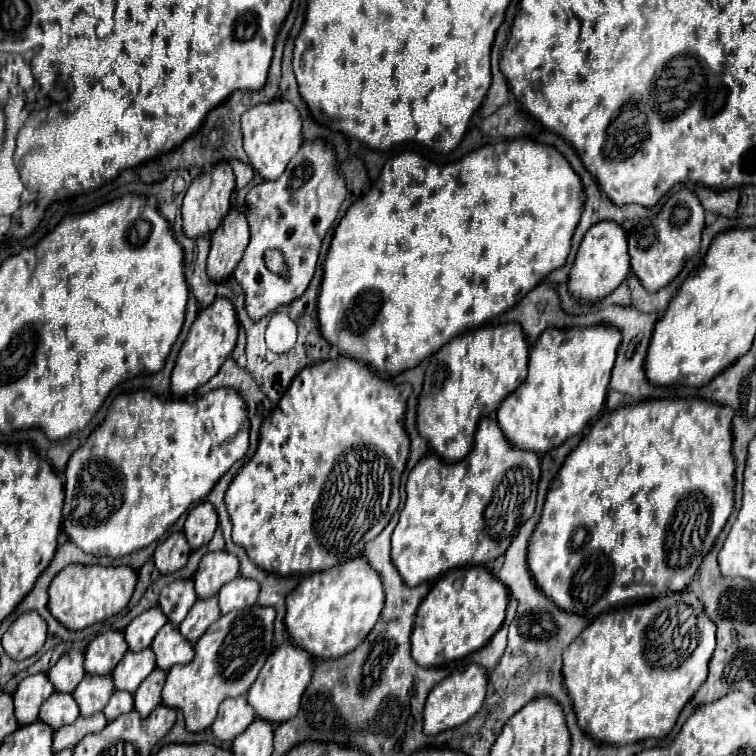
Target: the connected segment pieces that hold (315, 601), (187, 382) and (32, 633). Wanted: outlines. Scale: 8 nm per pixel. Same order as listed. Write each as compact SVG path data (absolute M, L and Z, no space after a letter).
M352 558L334 570L306 576L286 598L286 630L292 642L312 658L334 660L352 652L374 628L384 608L384 588L378 572L364 560Z
M220 298L214 302L214 306L208 306L206 310L198 312L198 318L194 320L180 352L176 358L176 366L170 376L170 390L176 398L184 398L186 394L192 394L196 388L206 384L224 364L224 360L230 356L230 352L236 346L238 338L238 320L234 314L234 306L230 300Z
M38 612L18 616L2 638L2 646L12 660L34 656L46 642L46 622Z

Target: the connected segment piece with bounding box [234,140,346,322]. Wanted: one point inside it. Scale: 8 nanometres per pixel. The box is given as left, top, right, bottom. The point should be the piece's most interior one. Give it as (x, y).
(293, 213)

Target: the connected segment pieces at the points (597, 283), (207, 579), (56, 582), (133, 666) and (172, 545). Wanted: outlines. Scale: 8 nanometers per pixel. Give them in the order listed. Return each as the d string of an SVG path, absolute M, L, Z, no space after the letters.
M598 222L594 224L578 250L578 258L570 270L568 280L568 292L572 298L576 298L582 304L594 304L608 296L612 290L616 290L630 272L630 256L628 256L628 244L626 244L626 232L622 226L614 222Z
M220 550L220 552L208 552L196 574L194 574L194 586L198 598L210 598L220 592L220 588L228 582L232 582L238 576L238 558L234 554Z
M72 564L56 574L48 588L48 610L52 616L70 630L84 630L96 622L102 622L122 612L132 598L136 586L136 572L130 566L106 568Z
M150 648L140 652L126 652L112 672L114 688L134 694L142 684L142 680L148 678L148 674L154 668L156 668L156 658Z
M174 532L154 550L154 564L162 574L172 574L186 566L190 556L190 546L184 532Z

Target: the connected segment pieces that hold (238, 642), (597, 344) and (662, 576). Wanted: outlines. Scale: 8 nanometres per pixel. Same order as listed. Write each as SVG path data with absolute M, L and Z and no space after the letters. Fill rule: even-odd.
M264 606L224 614L194 644L194 660L184 666L178 664L168 672L162 702L170 708L182 710L188 732L202 732L210 728L224 698L244 696L250 690L268 654L272 652L272 622L274 610Z
M610 326L552 328L552 340L550 330L544 330L530 350L526 380L498 408L498 424L508 444L540 456L570 436L582 434L604 408L618 342L620 334Z
M658 398L636 402L636 404L626 404L614 412L602 414L588 434L582 438L582 442L568 454L564 460L556 480L552 480L542 518L536 524L530 544L528 544L528 570L532 578L536 580L538 588L560 608L566 612L582 614L588 620L594 620L598 614L604 610L610 610L618 602L624 600L652 600L658 596L666 596L672 592L682 592L692 576L696 574L702 558L710 552L714 546L714 540L722 532L728 516L734 510L734 456L732 456L732 434L730 434L730 408L728 406L718 406L714 402L706 402L696 398ZM578 528L586 530L586 540L580 544L580 548L572 550L572 536L576 534Z

